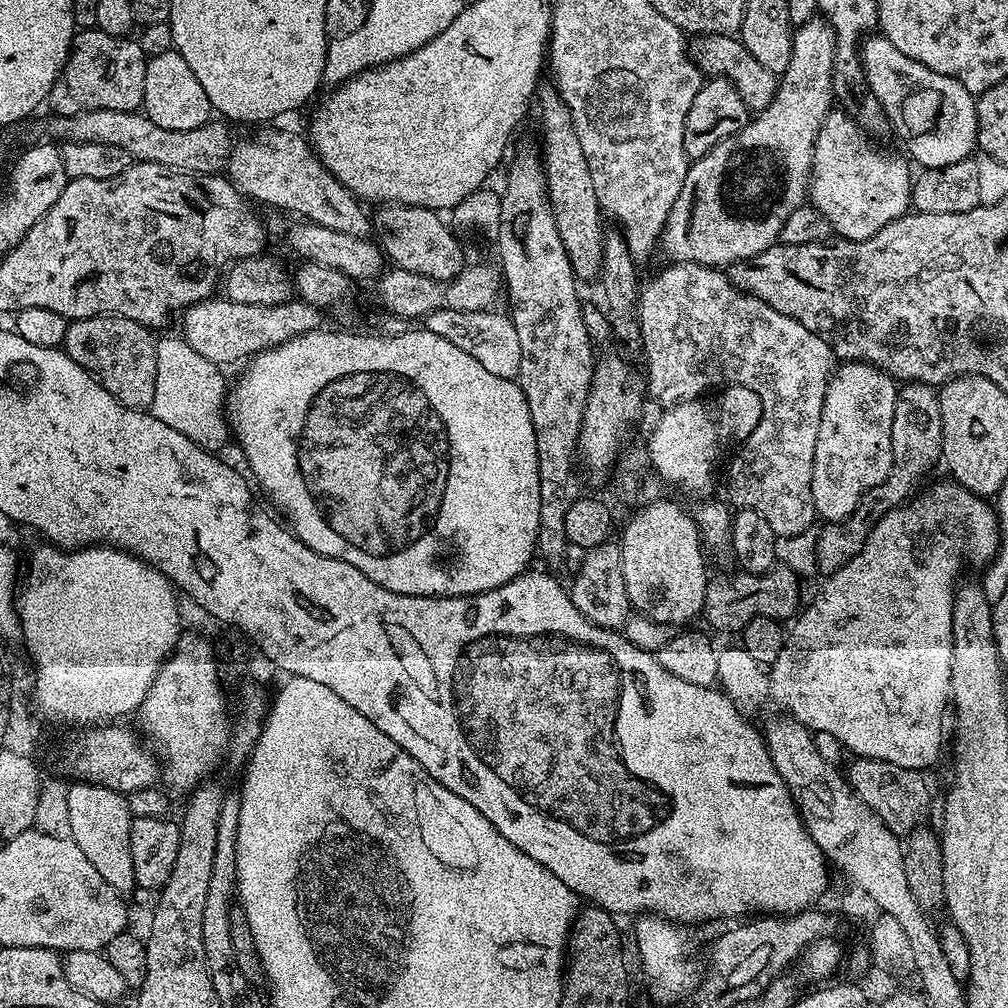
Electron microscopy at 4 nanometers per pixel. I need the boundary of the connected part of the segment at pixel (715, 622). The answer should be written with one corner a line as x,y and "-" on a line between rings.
772,567
769,572
746,572
737,571
737,576
724,576
721,580
709,579
708,589
704,595
703,619
708,619
708,624
712,628
717,628
720,632
733,632
739,634
743,632
754,618
774,618
781,622
788,622
797,615
800,604
800,576
791,567

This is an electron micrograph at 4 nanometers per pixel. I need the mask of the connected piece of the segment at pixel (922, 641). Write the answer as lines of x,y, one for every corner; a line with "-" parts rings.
947,482
948,484
936,484
933,488
925,487
919,494
913,495
903,506
890,510
876,523
874,530
866,538
862,550
846,562
834,575
823,581
824,585
816,592
816,597
791,621
784,637
782,654
770,666
772,672
767,676
765,669
746,654
743,646
736,646
731,652
728,648
721,647
718,651
718,674
716,675
719,687
728,693
728,697
736,703
741,710
756,708
764,699
769,696
776,704
781,704
783,711
791,719
802,722
813,734
825,732
828,736
840,740
844,748
849,748
856,758
866,760
881,760
890,762
894,766
903,768
914,768
925,770
940,756
940,747
944,744
944,711
947,713
950,708
949,700
952,694
950,690
950,650
952,649
952,607
956,597
958,579
956,575
960,572
960,563
964,556
969,556
974,563
984,566
995,556
1000,549
1000,523
996,517
996,509
983,496
976,496
975,493
964,488
961,484

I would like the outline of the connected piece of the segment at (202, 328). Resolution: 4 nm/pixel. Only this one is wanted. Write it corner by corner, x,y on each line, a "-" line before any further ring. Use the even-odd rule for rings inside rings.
209,298
184,309
182,338
198,354
221,366
247,361
267,348
278,346
295,336
317,331
321,327
321,309
305,300
293,298
274,306
250,306
227,298

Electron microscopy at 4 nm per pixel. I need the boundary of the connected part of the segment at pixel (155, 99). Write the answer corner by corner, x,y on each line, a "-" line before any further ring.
173,50
148,57
142,111
150,118
150,122
166,130
194,130
208,123
214,109
210,98
206,98
206,90
202,90
202,82
194,78
194,70
190,70
186,58

